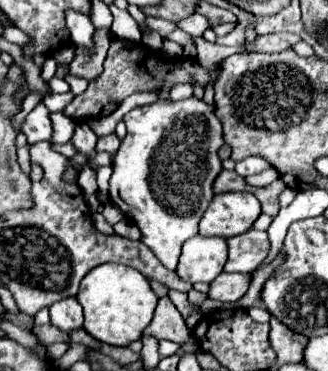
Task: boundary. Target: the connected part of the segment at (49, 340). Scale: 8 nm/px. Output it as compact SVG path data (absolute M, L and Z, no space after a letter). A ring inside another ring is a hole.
M34 326L32 333L46 346L55 342L67 342L69 340L69 336L66 333L62 333L62 331L54 326Z

